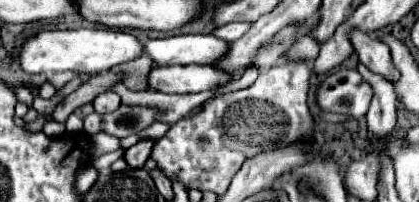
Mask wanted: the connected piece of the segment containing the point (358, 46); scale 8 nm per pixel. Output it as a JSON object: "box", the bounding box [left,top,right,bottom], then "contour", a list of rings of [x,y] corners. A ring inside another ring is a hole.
{"box":[350,29,398,81],"contour":[[[350,29],[350,43],[360,63],[364,63],[370,71],[384,75],[388,81],[398,79],[398,71],[394,71],[390,59],[390,49],[384,43],[376,41],[370,33],[364,33],[360,29]]]}

